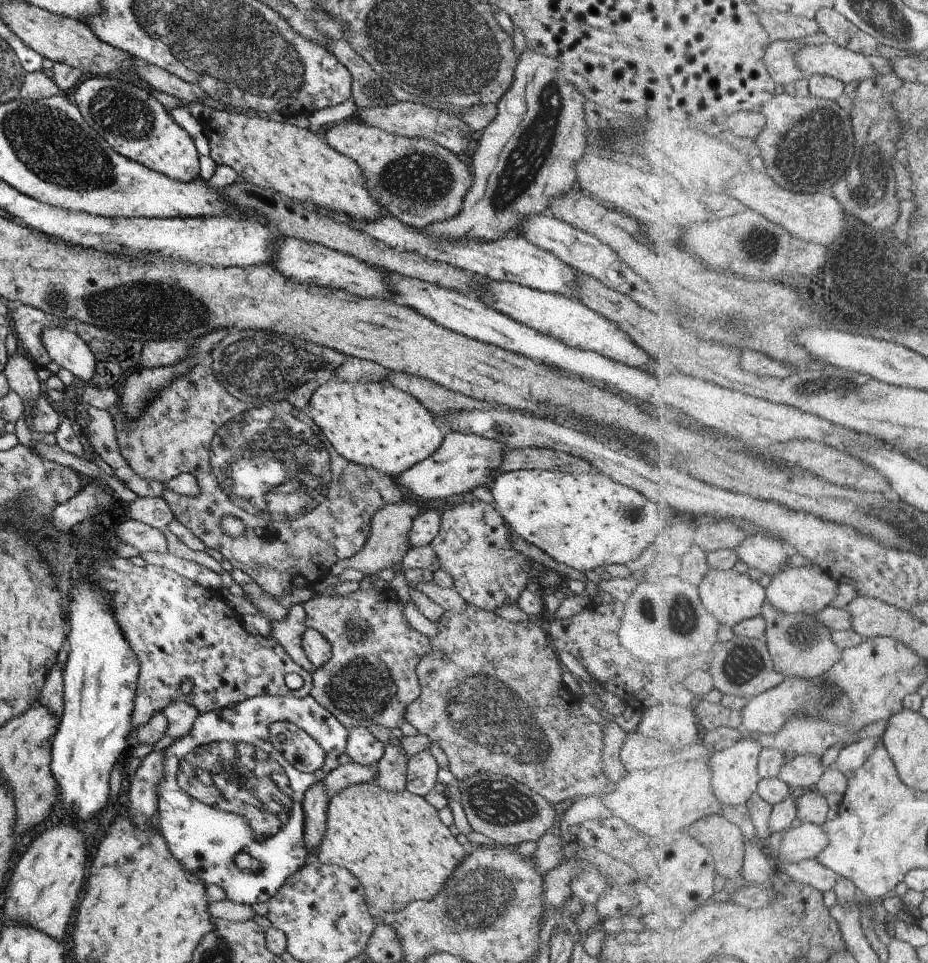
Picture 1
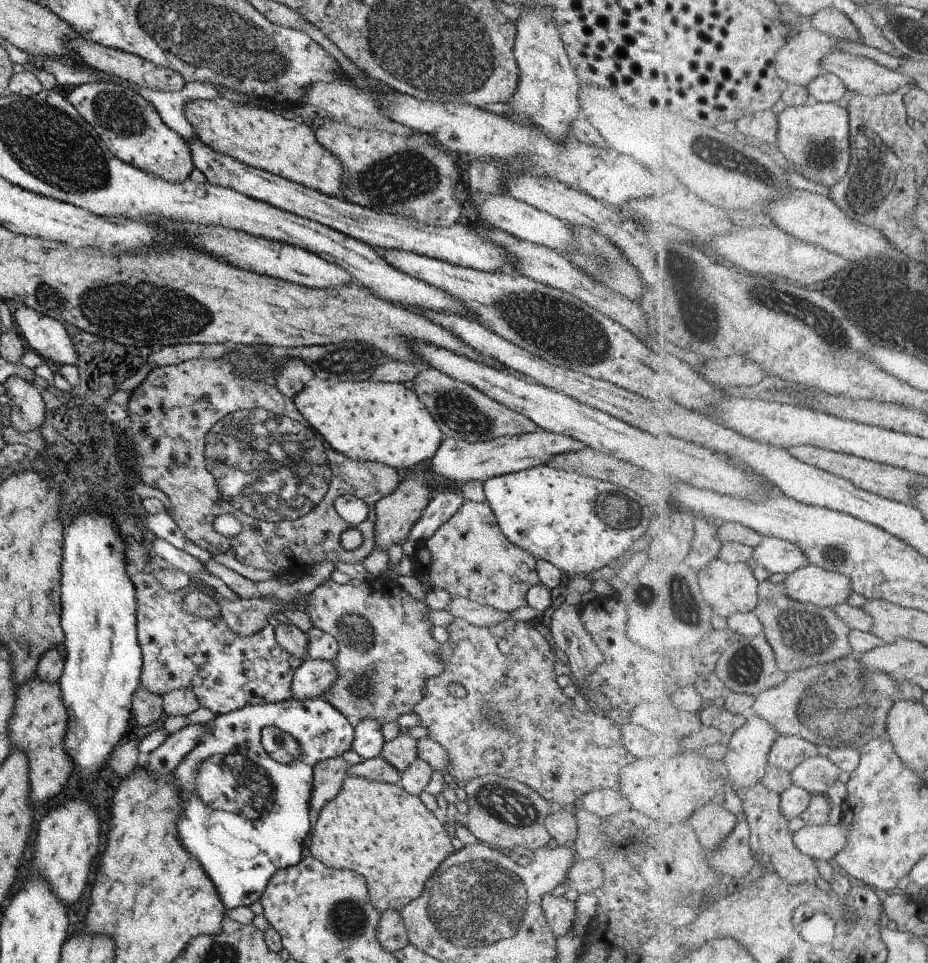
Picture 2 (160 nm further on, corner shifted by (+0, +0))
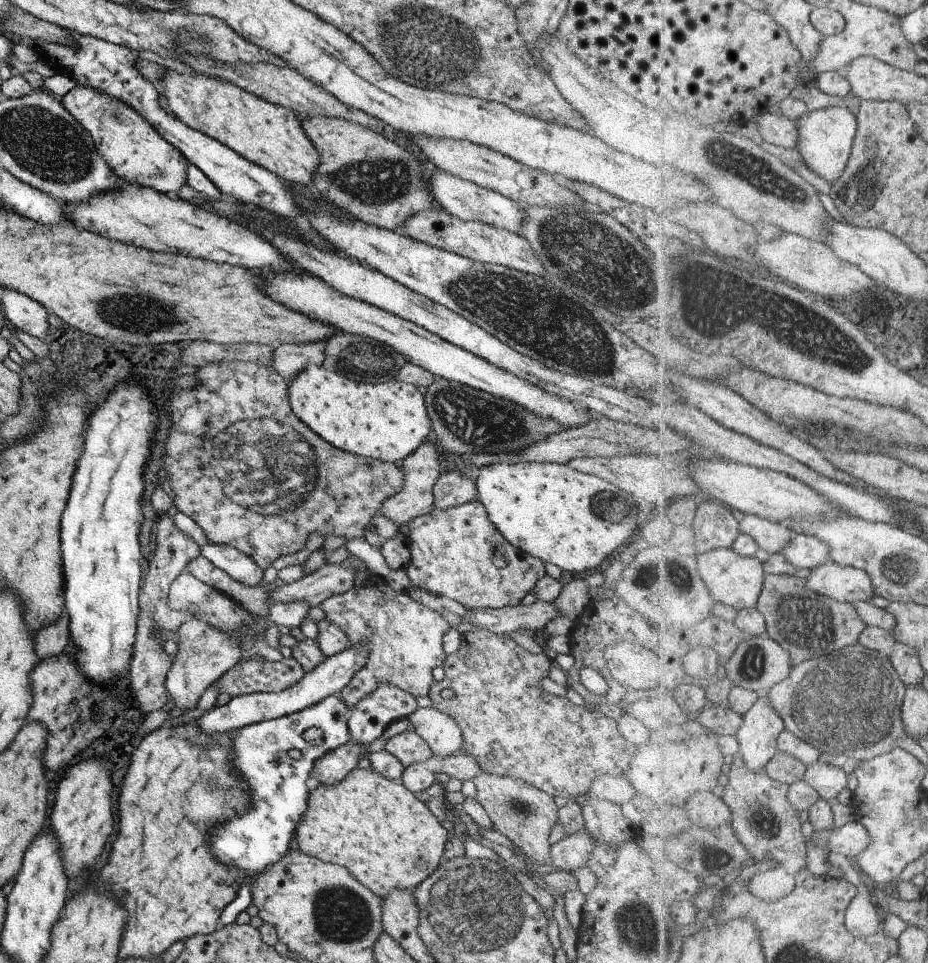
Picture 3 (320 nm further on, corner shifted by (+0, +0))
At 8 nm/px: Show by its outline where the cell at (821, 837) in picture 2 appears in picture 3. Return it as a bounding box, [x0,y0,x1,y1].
[830,820,871,859]

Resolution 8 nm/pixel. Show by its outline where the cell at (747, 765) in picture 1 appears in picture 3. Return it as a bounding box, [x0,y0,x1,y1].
[739,695,787,771]

